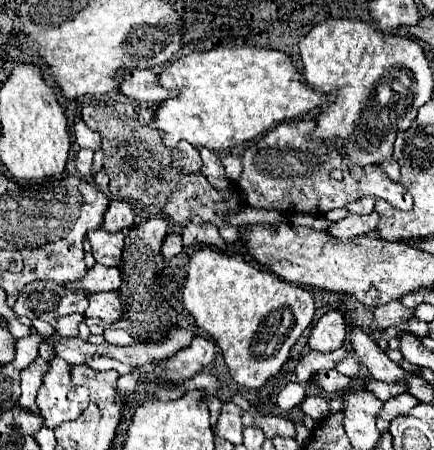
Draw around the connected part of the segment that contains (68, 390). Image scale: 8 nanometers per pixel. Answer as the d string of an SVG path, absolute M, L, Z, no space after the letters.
M55 356L49 366L51 370L43 376L43 384L37 394L37 406L45 424L55 428L61 422L77 418L89 406L89 400L83 400L77 394L69 376L71 366L63 358Z

